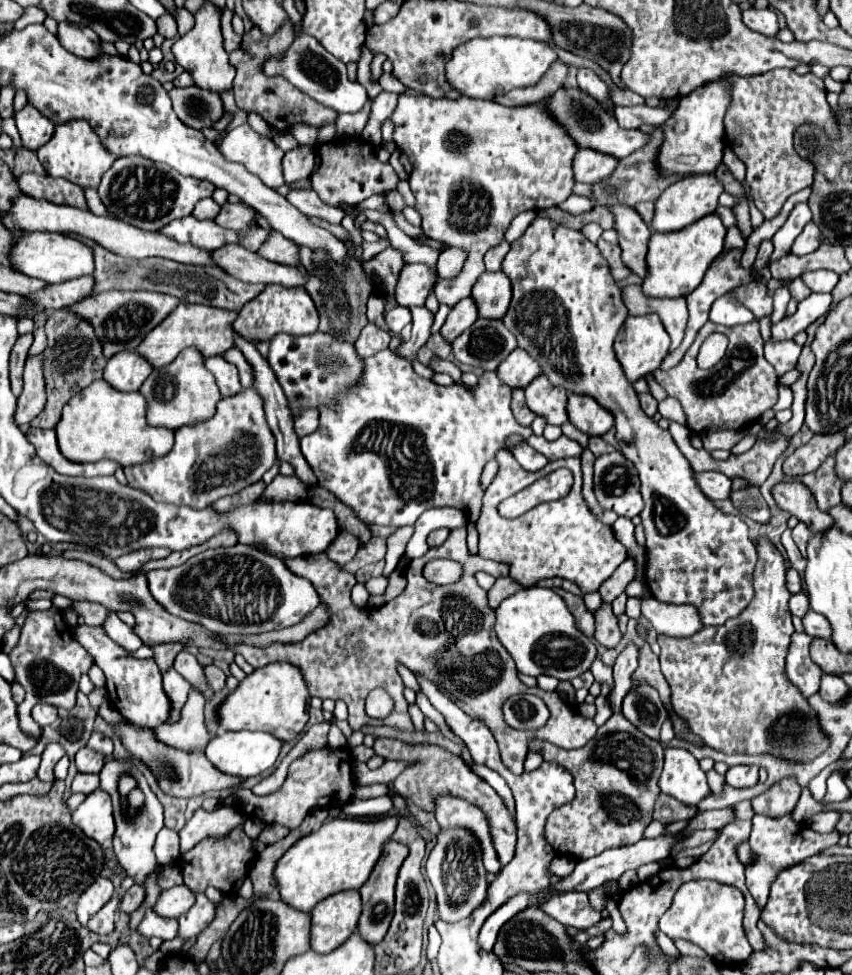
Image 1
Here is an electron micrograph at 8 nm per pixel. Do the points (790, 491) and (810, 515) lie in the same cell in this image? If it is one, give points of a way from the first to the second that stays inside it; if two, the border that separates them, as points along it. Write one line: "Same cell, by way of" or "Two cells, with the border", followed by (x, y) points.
Same cell, by way of (801, 506)

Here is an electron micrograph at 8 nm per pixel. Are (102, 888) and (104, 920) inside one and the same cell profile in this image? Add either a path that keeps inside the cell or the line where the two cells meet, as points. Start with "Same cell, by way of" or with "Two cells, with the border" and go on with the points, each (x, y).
Two cells, with the border (87, 927), (90, 918), (92, 918), (92, 916), (95, 916), (113, 898), (113, 895), (117, 894)

